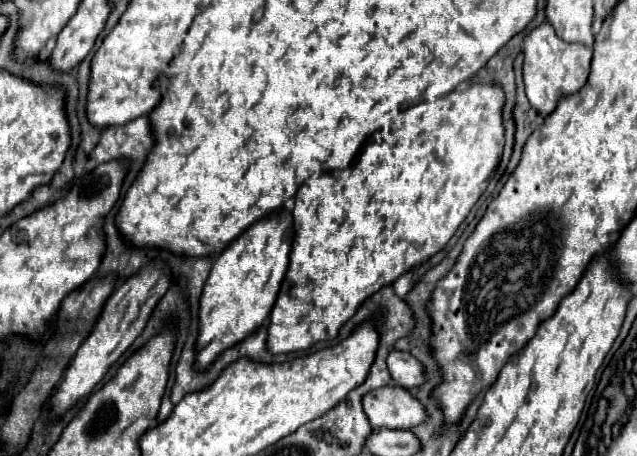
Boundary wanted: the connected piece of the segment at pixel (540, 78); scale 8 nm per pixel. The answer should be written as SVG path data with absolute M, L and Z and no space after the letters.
M548 22L534 28L524 38L526 96L540 116L554 112L554 108L562 96L570 96L586 84L588 74L590 74L590 60L592 60L592 48L582 46L582 44L568 44L568 42L560 40Z

